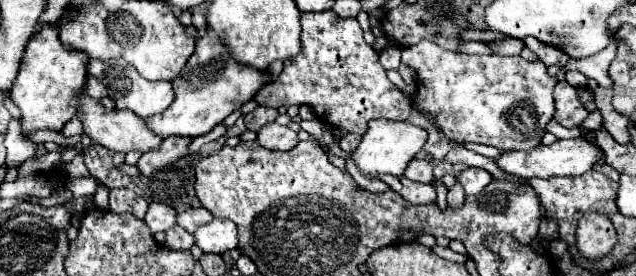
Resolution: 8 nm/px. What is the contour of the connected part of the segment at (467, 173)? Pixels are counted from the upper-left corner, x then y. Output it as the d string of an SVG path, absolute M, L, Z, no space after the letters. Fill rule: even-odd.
M466 168L458 174L458 180L464 188L464 194L474 196L474 194L482 192L492 182L492 176L490 176L490 172L482 170L482 168Z

